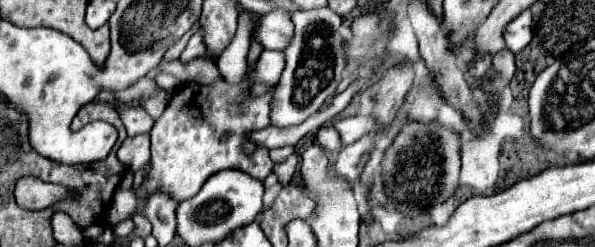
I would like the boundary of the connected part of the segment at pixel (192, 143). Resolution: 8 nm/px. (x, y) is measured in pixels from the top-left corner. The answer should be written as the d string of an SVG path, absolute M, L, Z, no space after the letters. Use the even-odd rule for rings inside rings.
M223 76L215 80L211 86L205 88L207 92L207 104L199 104L199 96L203 88L197 82L185 82L181 86L161 118L155 122L151 130L151 174L149 180L143 182L143 186L135 192L137 198L143 198L145 194L153 194L155 190L163 190L171 194L177 200L187 200L195 196L205 180L213 176L219 170L235 168L249 172L253 178L265 180L273 168L273 160L269 158L269 148L257 144L251 154L245 154L243 144L251 142L251 132L269 128L269 112L271 112L271 98L275 92L275 86L269 88L263 96L255 96L251 92L249 80L243 80L239 84L225 82ZM229 132L229 140L221 140L221 136Z

